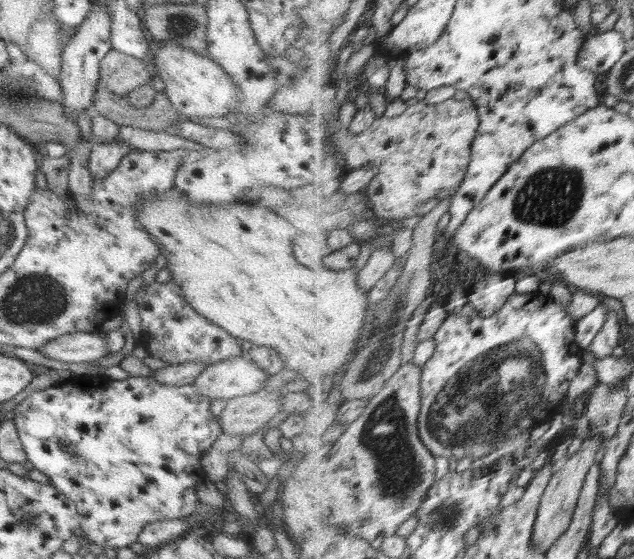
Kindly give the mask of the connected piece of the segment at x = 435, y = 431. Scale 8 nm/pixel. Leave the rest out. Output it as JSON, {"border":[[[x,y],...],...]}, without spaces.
{"border":[[[538,292],[514,294],[508,300],[508,303],[498,310],[492,317],[484,317],[477,307],[469,303],[459,313],[451,314],[440,328],[440,331],[434,337],[436,339],[436,349],[433,356],[423,366],[422,389],[424,396],[422,397],[422,415],[420,415],[420,424],[418,429],[422,441],[429,447],[430,452],[434,456],[440,456],[449,459],[457,459],[457,461],[466,461],[467,457],[473,460],[489,457],[490,453],[494,453],[496,449],[500,449],[506,441],[512,441],[516,437],[526,433],[530,429],[534,429],[544,423],[551,422],[561,413],[562,401],[566,399],[572,379],[580,373],[582,364],[584,364],[584,349],[576,342],[576,321],[569,315],[567,309],[557,299],[550,294],[549,296]]]}

